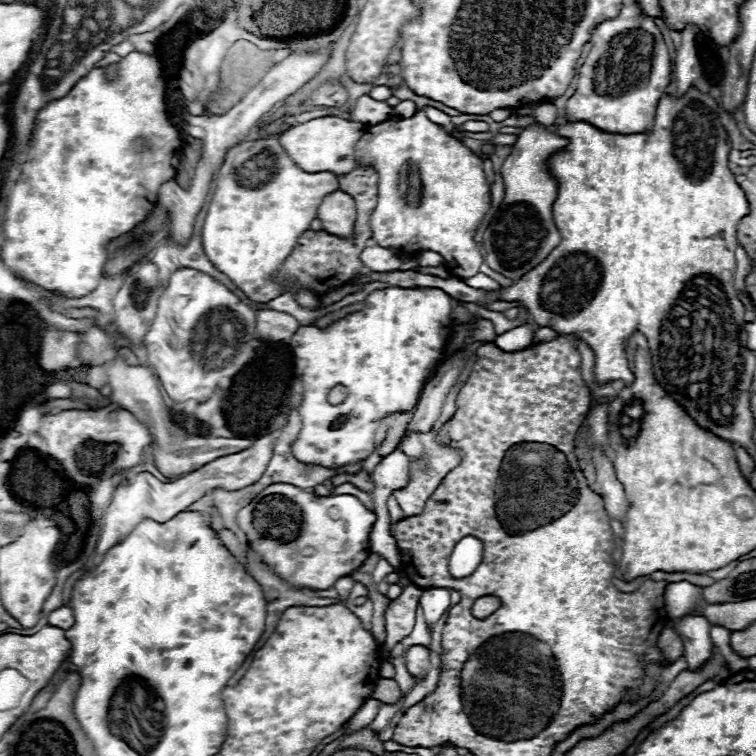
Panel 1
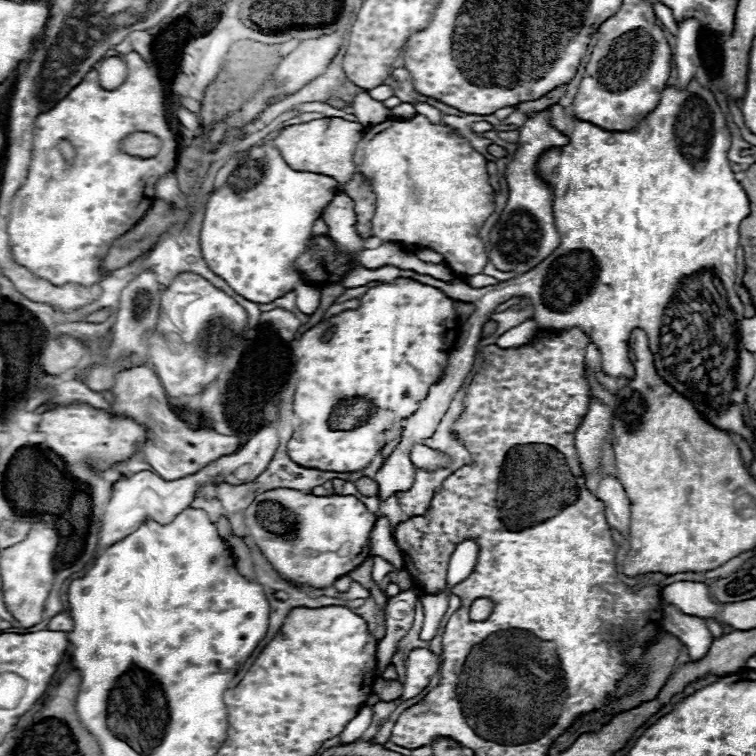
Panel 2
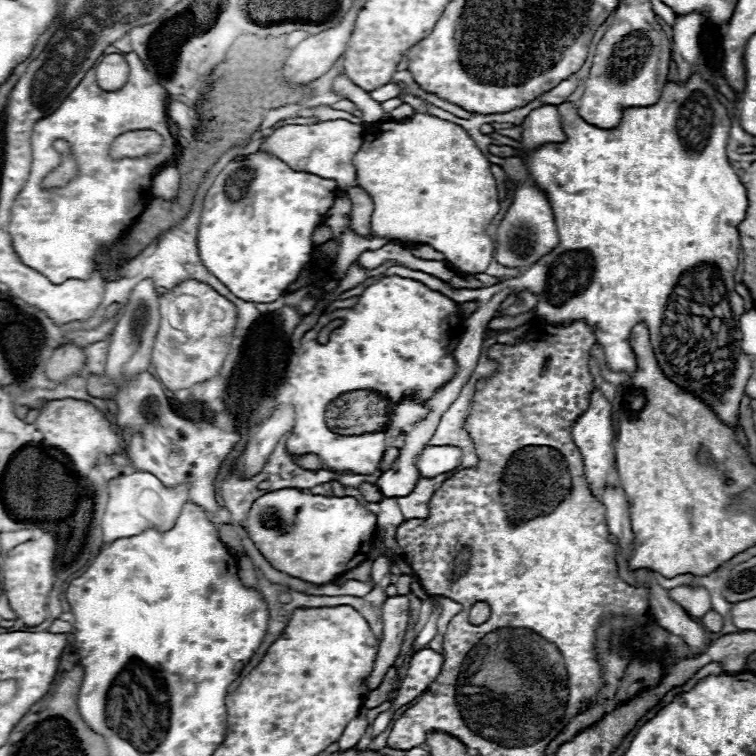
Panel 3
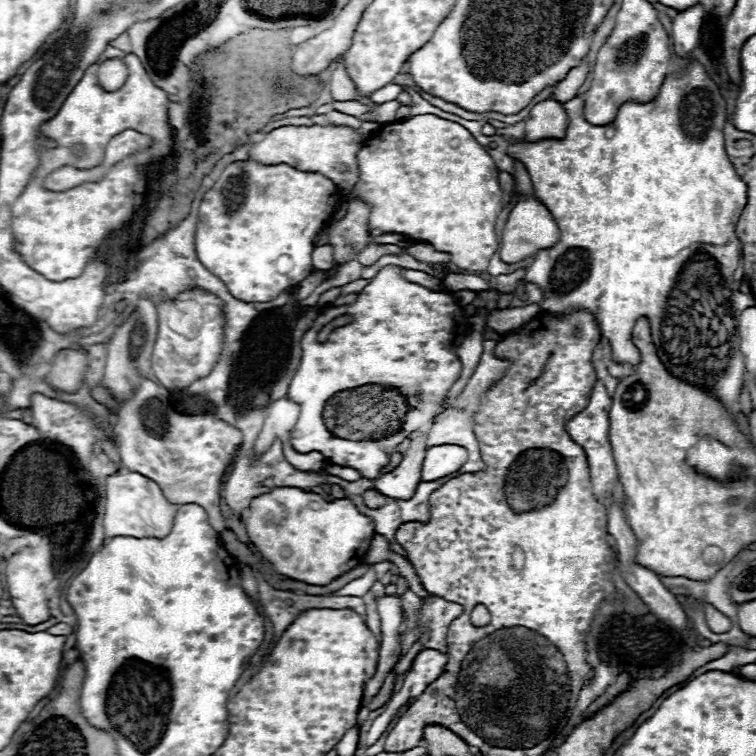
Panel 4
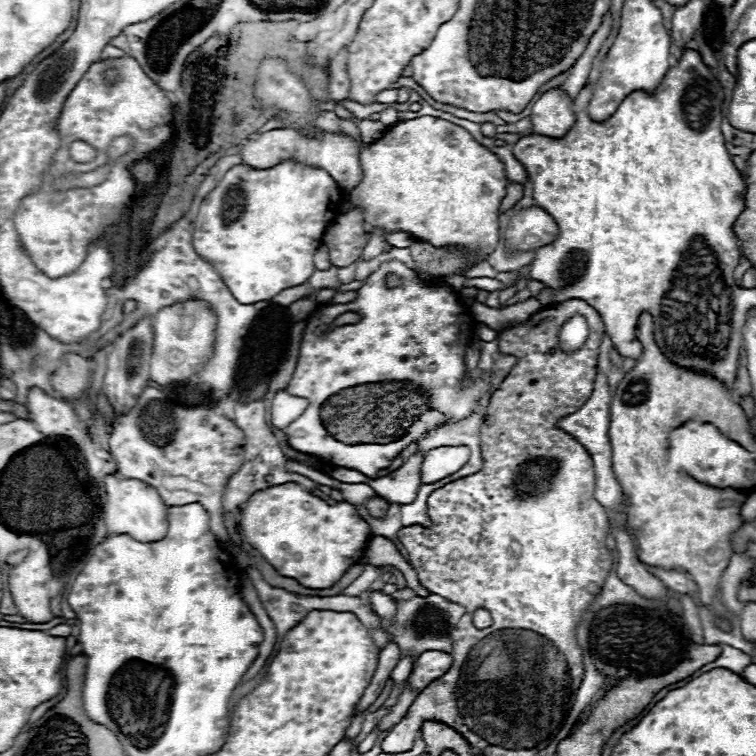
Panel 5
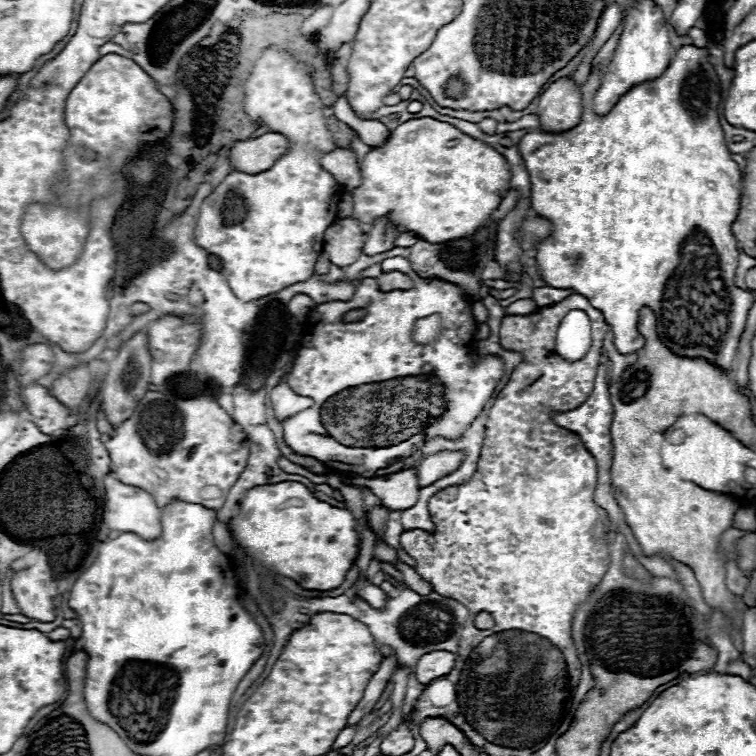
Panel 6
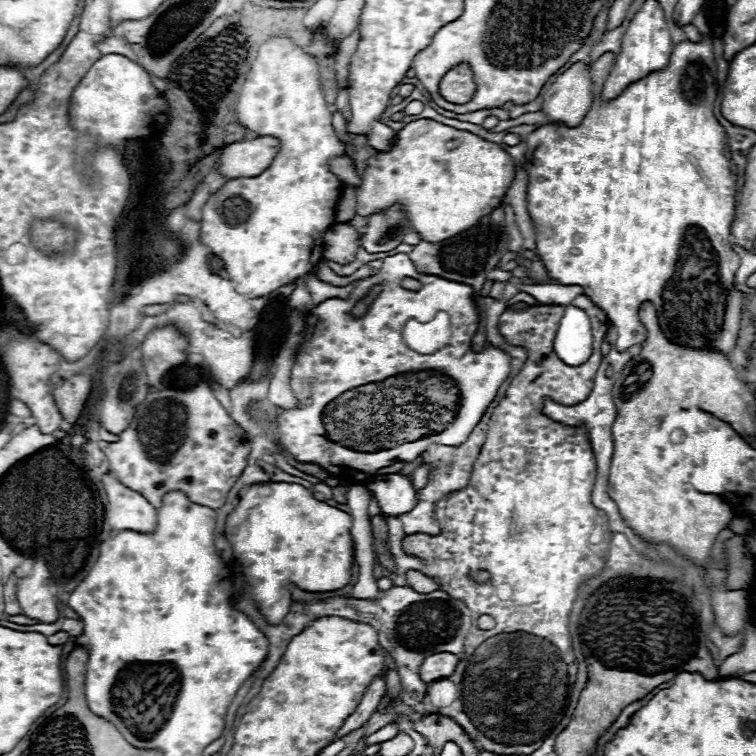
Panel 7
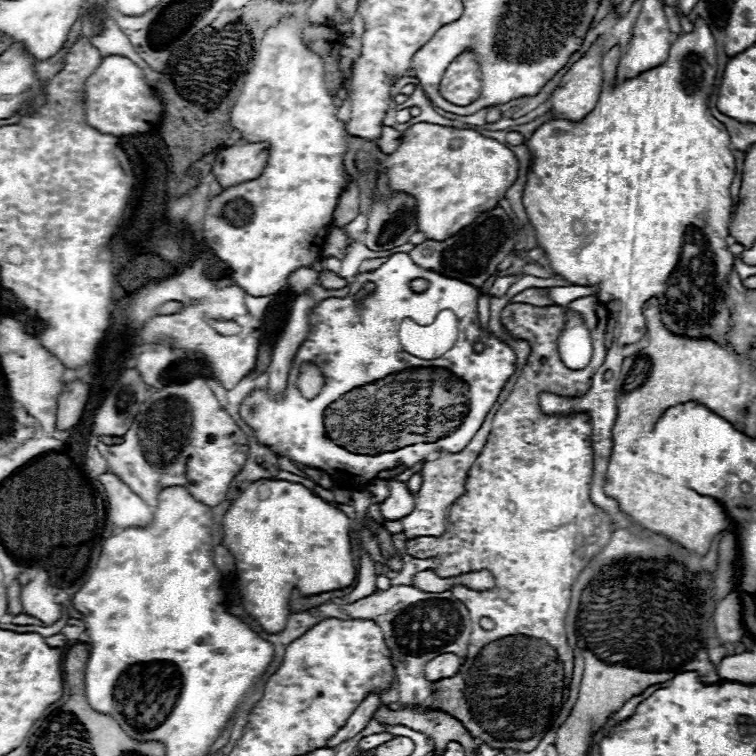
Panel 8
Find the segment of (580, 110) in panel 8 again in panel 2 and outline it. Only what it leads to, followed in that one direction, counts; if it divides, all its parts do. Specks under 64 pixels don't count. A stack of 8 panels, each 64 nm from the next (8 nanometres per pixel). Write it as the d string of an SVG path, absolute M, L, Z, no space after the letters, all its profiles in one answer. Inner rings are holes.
M546 110L532 114L532 118L520 128L520 140L518 140L516 154L512 162L506 166L506 182L510 188L508 202L498 222L494 224L492 232L488 234L488 260L498 270L524 274L526 270L532 270L538 262L548 258L560 246L560 236L556 232L554 216L552 216L554 192L538 176L536 162L546 150L566 146L566 142L568 138L548 124Z

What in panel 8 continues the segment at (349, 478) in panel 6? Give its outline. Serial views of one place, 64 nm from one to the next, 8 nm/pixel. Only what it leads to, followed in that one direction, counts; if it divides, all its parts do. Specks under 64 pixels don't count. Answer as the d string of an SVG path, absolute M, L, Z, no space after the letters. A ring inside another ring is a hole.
M376 478L366 486L366 490L372 492L386 520L400 520L410 514L410 510L414 510L414 494L408 490L406 482L400 482L396 478Z

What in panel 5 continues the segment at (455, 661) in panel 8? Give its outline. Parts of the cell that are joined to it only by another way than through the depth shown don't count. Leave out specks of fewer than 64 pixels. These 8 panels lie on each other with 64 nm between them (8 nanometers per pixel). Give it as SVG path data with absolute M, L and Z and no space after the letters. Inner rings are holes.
M438 650L422 652L418 656L418 660L414 662L414 670L408 676L408 684L416 692L422 692L430 682L434 682L442 674L446 674L446 670L450 668L450 662L452 662L452 658L446 652L438 652Z

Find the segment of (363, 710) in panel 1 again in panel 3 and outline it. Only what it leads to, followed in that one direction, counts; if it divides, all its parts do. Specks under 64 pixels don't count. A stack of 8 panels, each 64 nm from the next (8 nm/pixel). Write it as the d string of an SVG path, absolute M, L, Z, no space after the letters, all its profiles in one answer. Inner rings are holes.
M366 714L356 716L356 718L346 726L344 734L342 734L342 736L340 736L340 740L338 740L340 750L348 750L348 748L356 746L356 744L358 744L358 740L362 738L362 734L368 730L368 726L370 726L370 724L368 724Z

